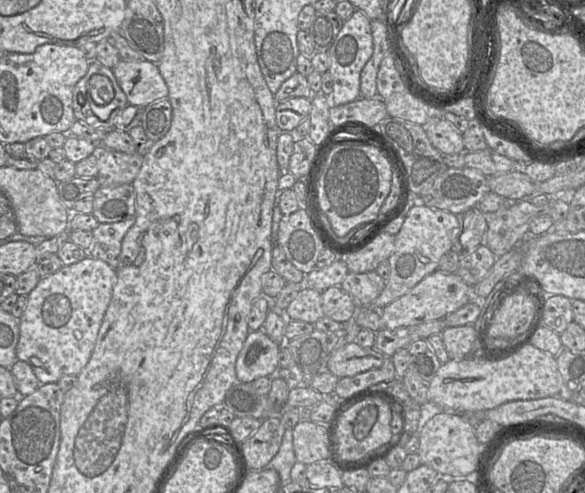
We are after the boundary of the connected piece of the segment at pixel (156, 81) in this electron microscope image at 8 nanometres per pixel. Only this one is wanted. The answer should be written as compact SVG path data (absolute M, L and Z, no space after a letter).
M121 59L112 70L130 105L144 108L168 97L168 86L156 63Z

